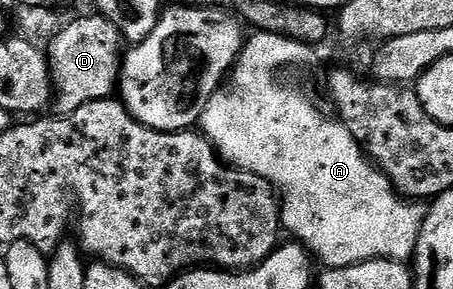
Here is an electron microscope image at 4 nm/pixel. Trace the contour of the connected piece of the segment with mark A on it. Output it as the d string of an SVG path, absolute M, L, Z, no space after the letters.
M258 30L250 33L244 46L241 48L240 54L237 56L237 65L231 71L231 81L228 83L229 94L227 89L222 88L216 90L211 96L211 100L207 104L207 108L203 108L201 113L201 121L199 123L200 133L209 139L217 155L221 161L232 166L235 170L243 172L251 172L255 176L259 176L263 180L267 180L269 185L279 195L279 205L281 208L281 227L288 234L293 234L296 241L299 241L310 253L328 269L335 267L347 267L351 264L363 263L371 259L391 259L393 261L408 261L418 244L419 232L422 230L422 222L425 219L427 208L424 203L417 200L402 199L394 187L390 184L390 180L380 167L374 165L372 159L365 153L364 147L358 144L355 136L346 126L337 118L325 116L324 112L318 108L314 100L299 87L293 85L289 78L285 78L284 71L293 70L305 65L311 58L312 47L306 42L299 42L291 37L281 34L272 34L270 31Z

